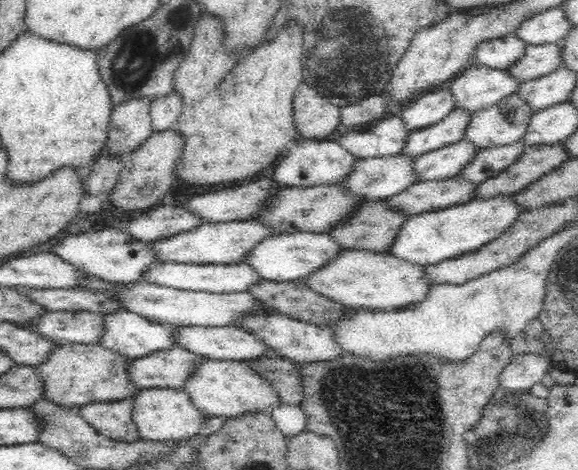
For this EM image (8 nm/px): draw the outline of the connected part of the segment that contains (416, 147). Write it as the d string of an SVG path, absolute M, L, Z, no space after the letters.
M458 107L441 121L423 129L412 130L402 153L420 156L461 141L472 113L473 111Z

